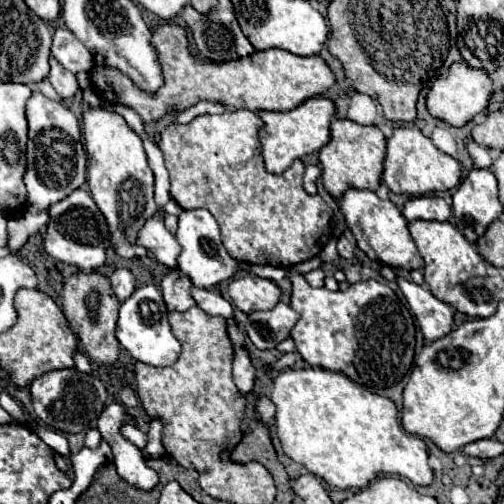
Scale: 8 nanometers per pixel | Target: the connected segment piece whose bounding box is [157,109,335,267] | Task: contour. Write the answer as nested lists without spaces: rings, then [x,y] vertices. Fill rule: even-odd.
[[[247,109],[227,111],[223,115],[199,115],[185,125],[167,125],[157,145],[163,151],[165,167],[171,175],[171,199],[183,209],[211,211],[219,223],[221,241],[233,259],[249,265],[297,265],[323,249],[333,235],[335,215],[319,195],[309,195],[303,189],[303,167],[289,167],[281,175],[273,175],[265,169],[259,141],[261,127],[261,117]]]

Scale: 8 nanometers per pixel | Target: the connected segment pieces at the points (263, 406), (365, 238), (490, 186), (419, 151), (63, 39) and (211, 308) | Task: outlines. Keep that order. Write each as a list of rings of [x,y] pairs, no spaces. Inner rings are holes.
[[[261,397],[261,399],[259,399],[257,411],[259,411],[259,419],[263,421],[263,425],[271,427],[271,421],[273,421],[273,417],[275,417],[275,405],[271,403],[269,397]]]
[[[349,189],[341,199],[339,199],[339,207],[345,215],[345,223],[351,229],[357,247],[373,261],[379,261],[387,267],[397,267],[397,269],[405,269],[405,271],[413,271],[413,269],[423,269],[423,257],[419,255],[415,241],[409,235],[407,229],[407,221],[401,215],[401,211],[389,201],[389,199],[379,199],[373,191],[367,189]]]
[[[473,169],[467,175],[467,179],[463,179],[463,183],[459,185],[457,193],[453,195],[453,223],[469,243],[477,243],[485,235],[489,223],[497,219],[501,213],[503,213],[503,205],[497,195],[495,175],[487,169]]]
[[[397,127],[393,137],[387,139],[387,157],[383,183],[393,193],[409,193],[409,195],[427,195],[435,191],[447,191],[457,187],[461,181],[461,163],[439,151],[429,137],[425,137],[417,127]]]
[[[57,29],[53,33],[53,45],[51,55],[69,71],[89,71],[93,67],[93,57],[87,53],[85,45],[69,31],[69,29]]]
[[[191,289],[191,297],[195,299],[197,307],[203,309],[207,315],[213,317],[233,317],[233,305],[223,299],[217,291],[209,291],[209,289]]]

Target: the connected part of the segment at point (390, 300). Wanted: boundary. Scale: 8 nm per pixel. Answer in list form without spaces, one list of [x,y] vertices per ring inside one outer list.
[[[289,277],[293,283],[291,307],[301,315],[291,337],[297,353],[311,365],[339,371],[369,389],[387,389],[399,383],[413,365],[415,323],[411,311],[399,301],[393,289],[369,279],[351,285],[347,291],[313,289],[303,277]]]

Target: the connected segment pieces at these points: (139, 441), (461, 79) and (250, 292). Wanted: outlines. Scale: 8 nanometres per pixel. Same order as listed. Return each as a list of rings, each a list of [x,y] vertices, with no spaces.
[[[123,423],[123,425],[121,425],[121,435],[123,435],[127,441],[131,441],[133,445],[137,445],[139,449],[143,449],[145,443],[147,443],[147,435],[141,433],[141,431],[139,431],[135,425],[131,425],[131,423]]]
[[[453,63],[449,67],[449,71],[445,75],[437,77],[435,83],[431,85],[429,95],[427,95],[427,109],[433,117],[439,117],[453,127],[463,127],[475,115],[479,115],[487,109],[491,93],[493,93],[493,81],[487,71],[473,69],[465,63]]]
[[[241,275],[229,281],[227,291],[233,305],[243,313],[273,309],[281,297],[281,289],[273,281],[255,275]]]

